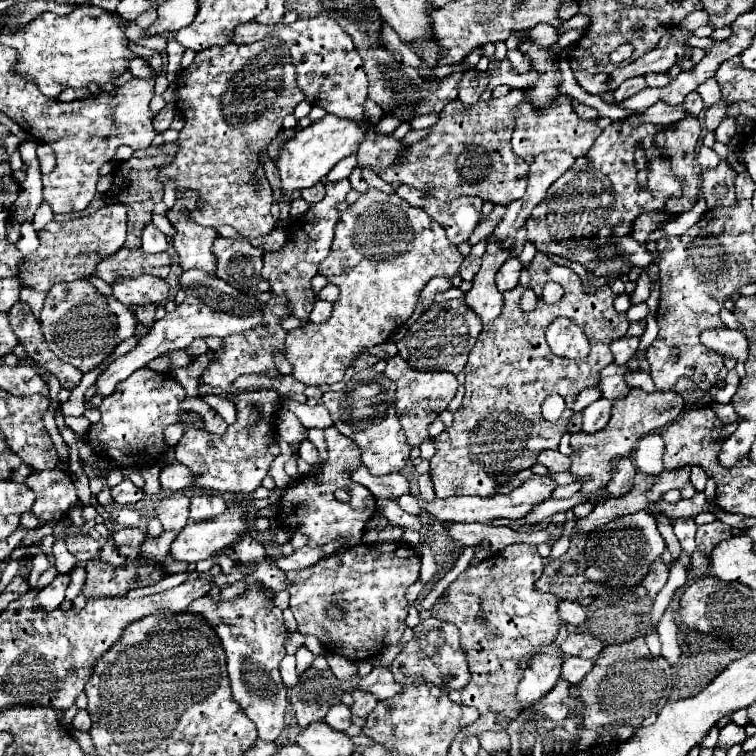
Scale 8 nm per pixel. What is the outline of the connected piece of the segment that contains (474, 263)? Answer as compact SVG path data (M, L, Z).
M480 241L478 245L472 247L470 255L462 261L458 273L462 275L464 281L472 281L474 275L478 273L478 269L480 269L480 259L482 259L482 255L484 255L484 249L486 249L486 241Z

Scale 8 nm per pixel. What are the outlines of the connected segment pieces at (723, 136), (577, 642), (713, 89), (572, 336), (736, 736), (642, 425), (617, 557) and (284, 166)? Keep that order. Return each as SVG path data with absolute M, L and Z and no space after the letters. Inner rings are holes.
M724 119L724 121L720 123L720 127L716 129L714 135L716 135L716 141L728 145L728 143L732 141L732 137L736 135L736 123L734 123L734 119Z
M572 633L560 647L568 657L580 655L584 659L594 659L602 651L604 645L606 645L604 641L600 641L598 637L594 637L590 633Z
M706 81L706 83L700 85L696 91L698 91L700 97L704 99L704 105L706 105L706 107L714 105L716 101L720 101L720 87L718 87L716 81Z
M556 319L548 331L546 341L554 355L566 357L566 359L582 359L590 353L590 343L580 327L576 327L574 321L562 321Z
M728 723L726 727L720 729L720 741L718 741L718 747L730 749L732 745L742 745L744 739L746 739L744 727L740 727L740 725L736 725L736 723Z
M632 389L628 397L620 399L620 403L614 403L612 419L610 419L608 427L604 427L596 435L584 435L582 431L574 433L570 437L570 445L574 449L574 453L570 455L570 459L572 459L570 473L574 475L576 481L584 479L582 493L600 491L600 487L604 487L604 483L608 483L608 479L612 475L612 461L616 457L630 457L632 451L636 449L638 439L676 421L682 411L684 411L684 399L674 391L646 393L642 389Z
M638 511L634 515L620 517L610 521L588 535L586 543L586 561L588 579L596 583L608 583L612 591L624 591L624 583L640 583L644 571L648 571L652 559L658 559L666 543L656 529L656 519L646 511Z
M326 115L314 125L296 131L296 135L282 145L280 157L276 157L276 169L282 183L282 193L308 189L318 181L324 181L328 171L340 159L358 151L358 145L364 139L364 135L366 135L364 127L360 127L358 123L352 123L350 119L340 119L336 115Z

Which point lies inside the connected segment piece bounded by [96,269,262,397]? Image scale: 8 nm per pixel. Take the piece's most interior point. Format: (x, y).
(212, 307)

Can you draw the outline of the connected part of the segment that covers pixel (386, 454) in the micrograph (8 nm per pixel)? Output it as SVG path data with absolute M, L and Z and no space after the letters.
M374 369L354 373L352 379L340 391L326 391L322 403L328 407L334 427L346 437L350 437L360 447L362 463L372 471L372 475L398 473L410 459L410 445L406 441L404 429L398 421L396 401L396 383Z

